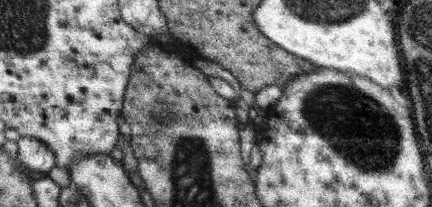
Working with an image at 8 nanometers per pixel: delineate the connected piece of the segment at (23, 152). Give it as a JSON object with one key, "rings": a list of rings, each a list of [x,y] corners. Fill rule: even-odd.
{"rings":[[[22,137],[17,141],[18,159],[28,169],[49,172],[55,166],[54,150],[33,137]]]}

